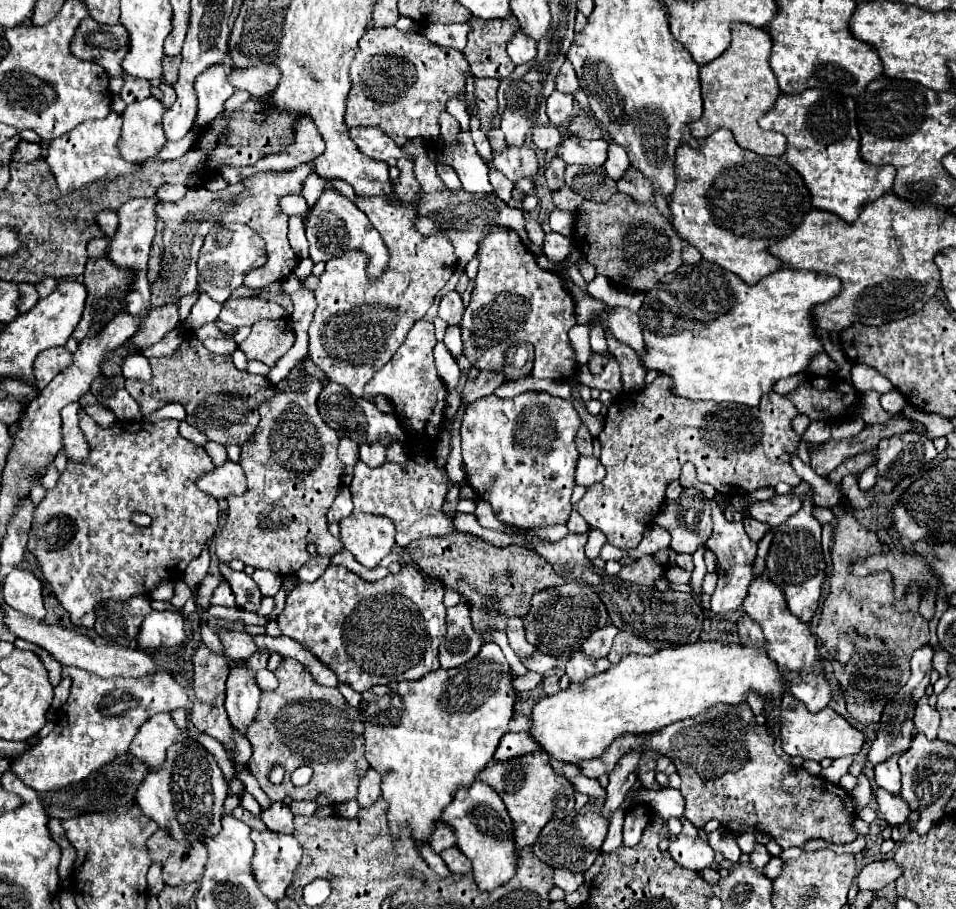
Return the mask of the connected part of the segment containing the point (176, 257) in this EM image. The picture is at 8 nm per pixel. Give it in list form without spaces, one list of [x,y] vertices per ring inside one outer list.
[[[299,165],[289,171],[277,171],[277,173],[255,173],[253,177],[247,177],[239,181],[237,185],[227,187],[223,191],[208,191],[204,187],[192,189],[187,192],[182,200],[177,203],[161,201],[157,205],[157,215],[165,223],[163,231],[163,263],[161,263],[161,277],[151,285],[153,287],[153,307],[165,305],[167,301],[179,301],[183,295],[197,289],[197,257],[199,249],[205,241],[205,235],[209,229],[217,223],[245,223],[255,229],[261,239],[267,245],[267,261],[263,267],[259,267],[259,273],[249,273],[245,277],[245,287],[257,289],[261,285],[269,285],[269,281],[283,281],[287,279],[295,267],[299,265],[297,253],[291,249],[287,239],[287,223],[289,215],[285,215],[279,207],[279,201],[285,195],[301,195],[303,193],[303,181],[313,173],[309,165]]]

